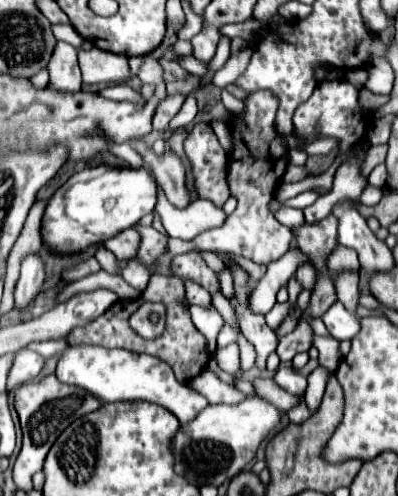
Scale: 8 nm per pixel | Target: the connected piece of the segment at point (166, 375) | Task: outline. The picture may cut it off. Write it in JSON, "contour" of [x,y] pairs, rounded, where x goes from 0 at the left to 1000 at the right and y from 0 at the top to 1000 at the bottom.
{"contour":[[[168,696],[148,732],[143,732],[143,764],[173,776],[193,776],[249,800],[259,813],[284,808],[374,808],[425,825],[455,853],[480,849],[510,829],[525,813],[510,796],[475,784],[465,772],[445,772],[435,744],[384,716],[344,716],[314,704],[269,704],[249,696]]]}

